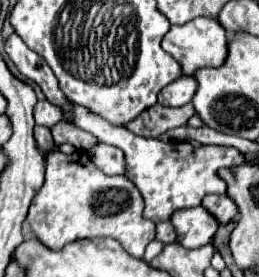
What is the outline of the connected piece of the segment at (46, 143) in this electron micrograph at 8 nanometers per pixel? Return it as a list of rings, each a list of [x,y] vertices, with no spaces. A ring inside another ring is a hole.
[[[36,126],[34,128],[34,140],[36,140],[36,144],[38,144],[40,150],[50,150],[54,146],[50,128],[44,128],[44,126]]]

